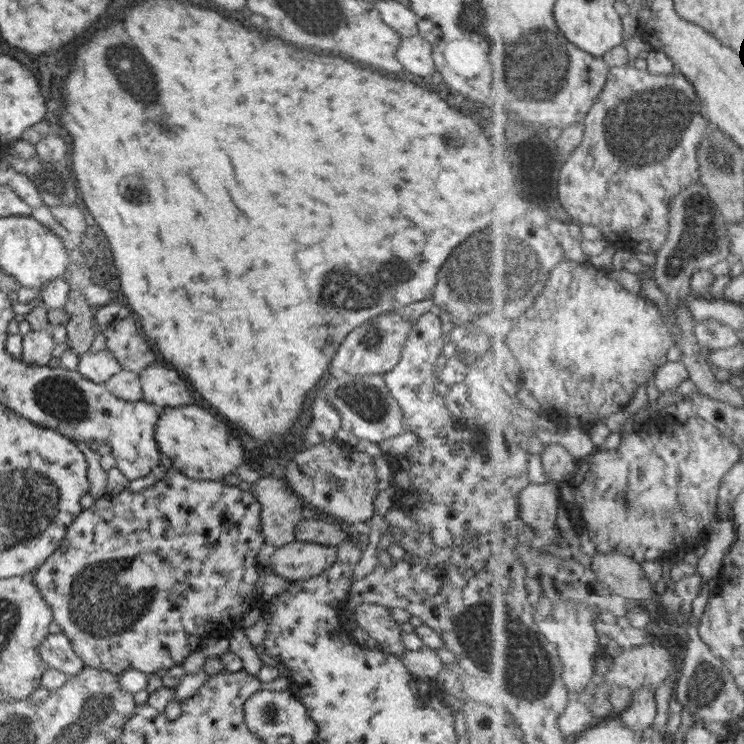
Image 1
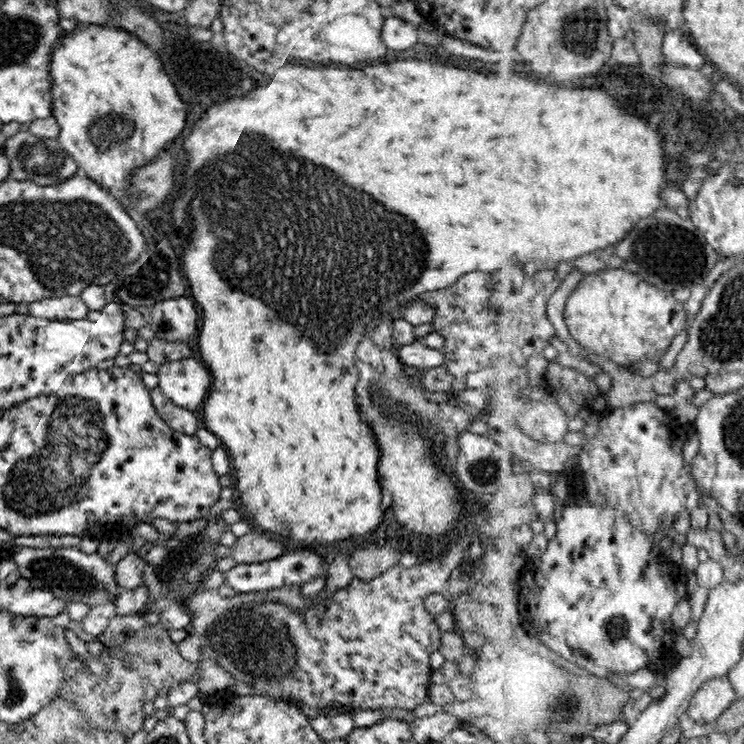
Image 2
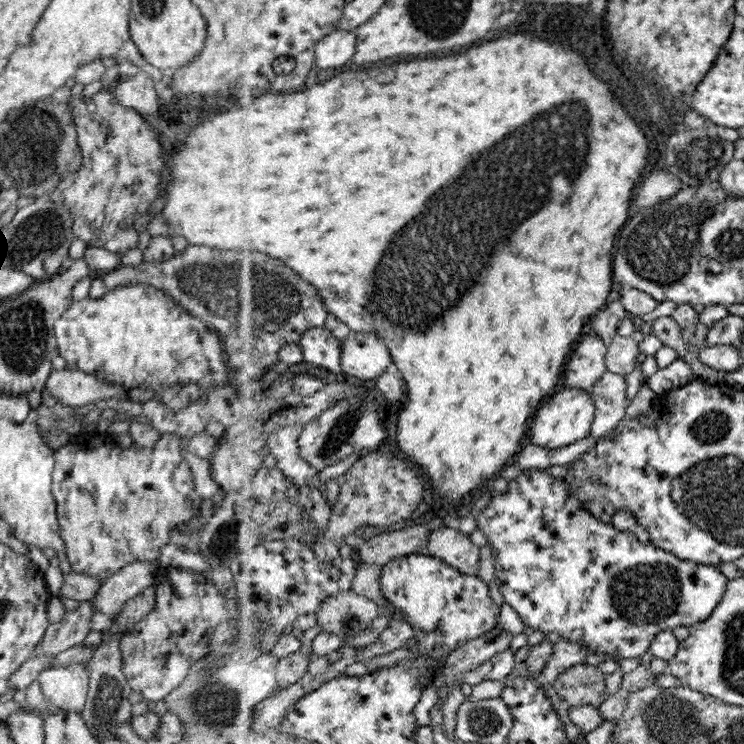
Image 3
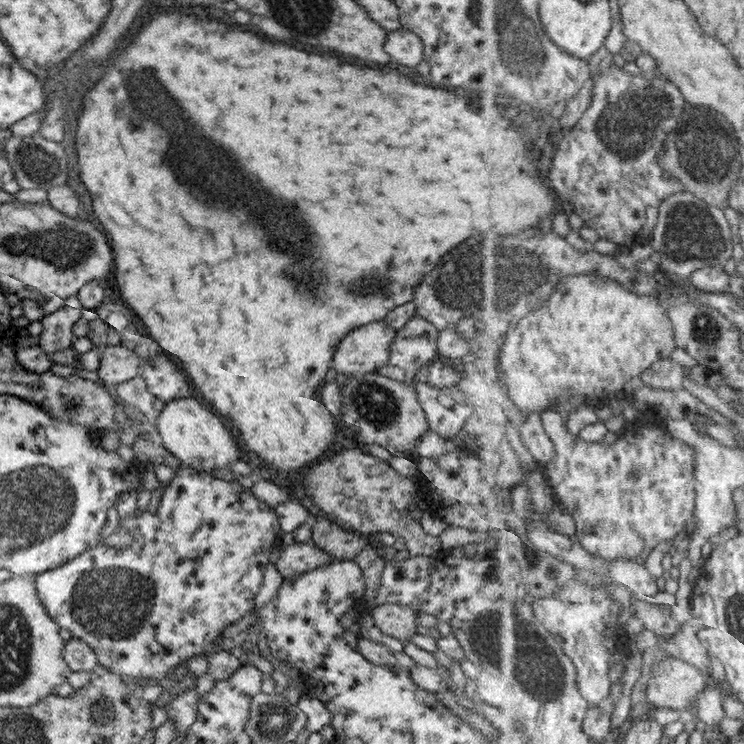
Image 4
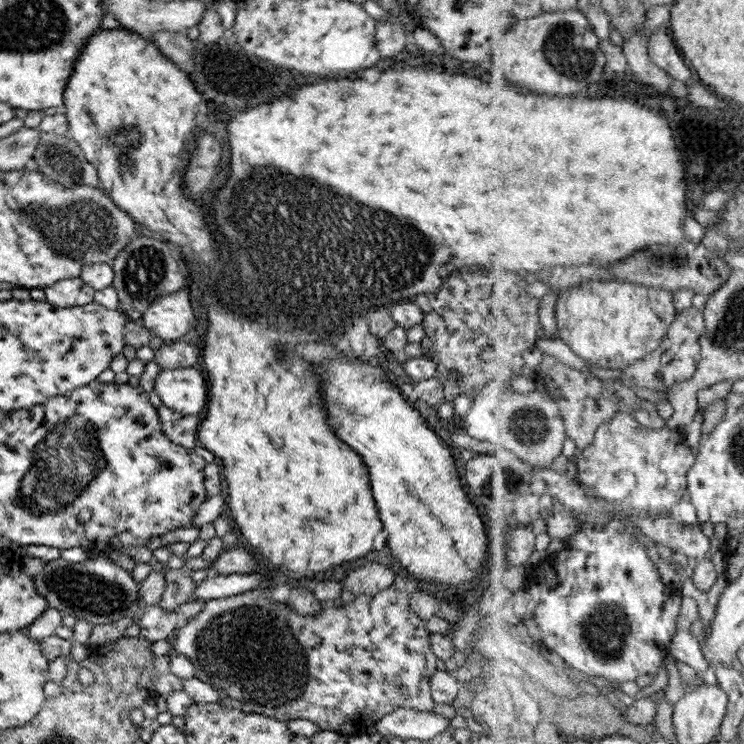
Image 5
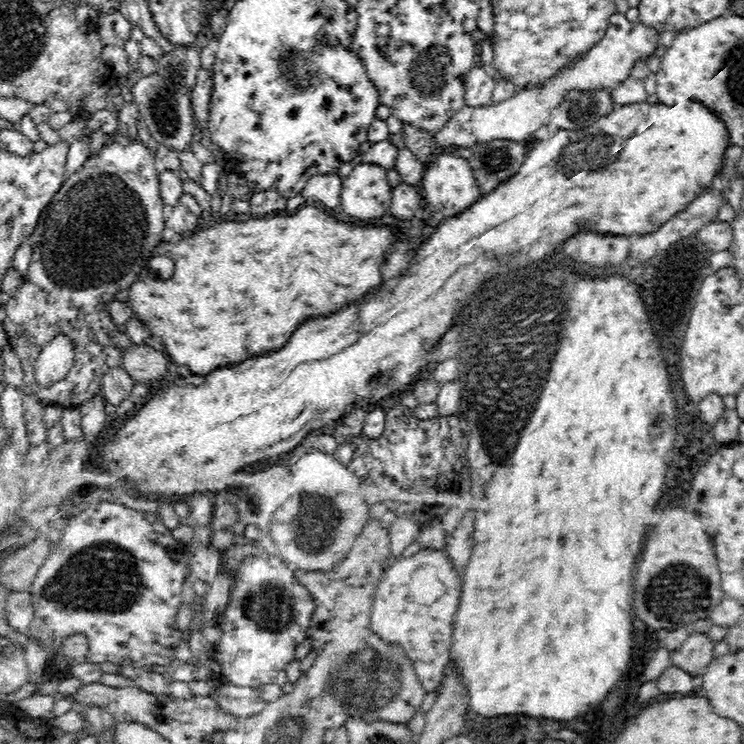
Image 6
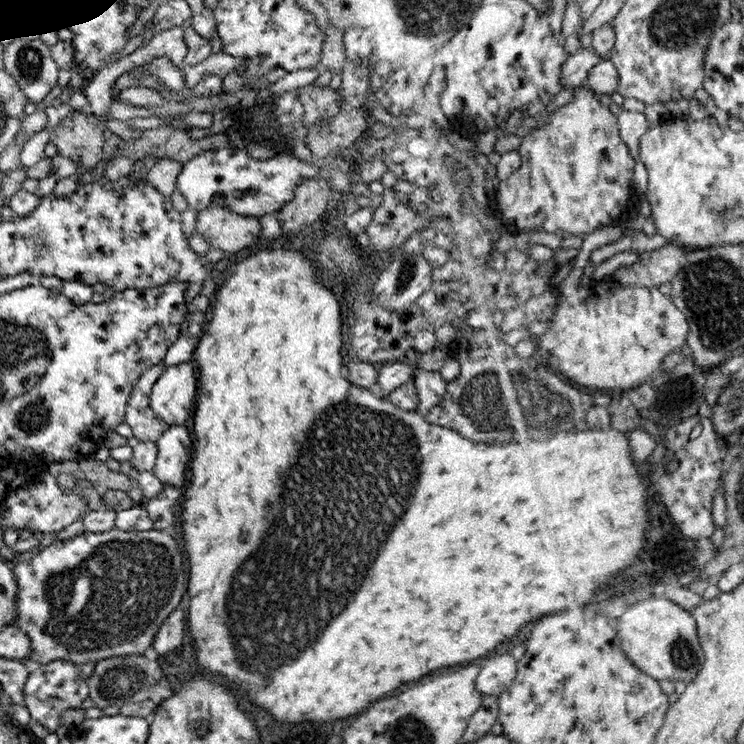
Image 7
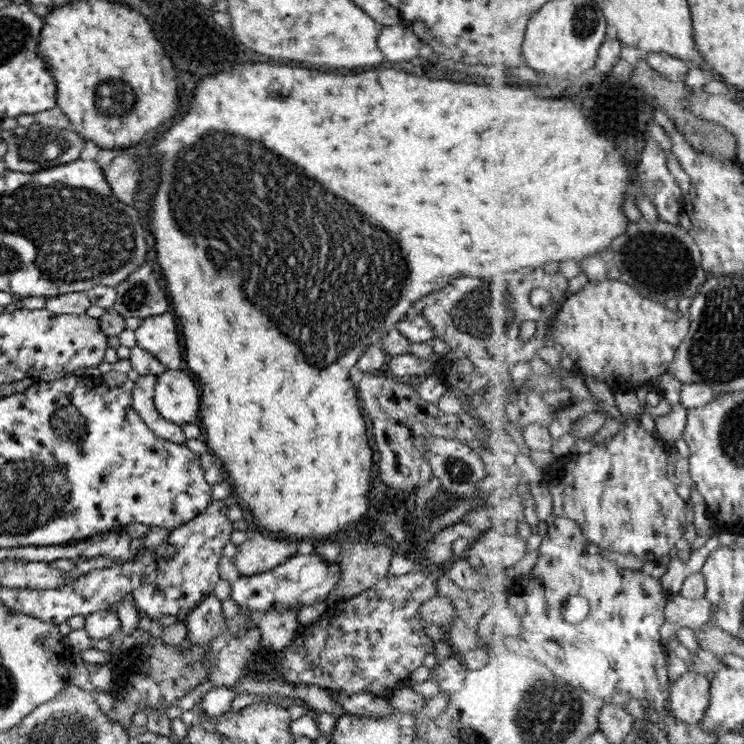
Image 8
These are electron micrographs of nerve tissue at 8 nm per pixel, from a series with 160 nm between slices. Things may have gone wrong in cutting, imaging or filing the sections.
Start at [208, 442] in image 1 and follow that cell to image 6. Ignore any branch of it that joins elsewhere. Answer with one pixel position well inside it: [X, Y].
[365, 194]

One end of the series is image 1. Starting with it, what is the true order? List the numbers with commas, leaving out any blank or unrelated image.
1, 4, 3, 7, 8, 2, 5, 6

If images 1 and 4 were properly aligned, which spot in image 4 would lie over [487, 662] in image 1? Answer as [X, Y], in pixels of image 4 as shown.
[496, 666]

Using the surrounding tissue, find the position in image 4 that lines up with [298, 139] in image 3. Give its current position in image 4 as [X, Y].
[436, 135]

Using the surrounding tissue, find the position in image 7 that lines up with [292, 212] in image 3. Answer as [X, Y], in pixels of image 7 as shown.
[493, 502]

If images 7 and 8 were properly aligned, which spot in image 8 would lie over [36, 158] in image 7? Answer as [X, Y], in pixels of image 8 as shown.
[114, 675]

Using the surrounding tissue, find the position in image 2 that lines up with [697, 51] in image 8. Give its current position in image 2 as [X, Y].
[704, 41]

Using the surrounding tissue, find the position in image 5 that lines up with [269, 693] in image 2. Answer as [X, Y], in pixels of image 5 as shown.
[262, 703]

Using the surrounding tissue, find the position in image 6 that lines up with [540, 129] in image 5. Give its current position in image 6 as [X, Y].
[606, 557]

